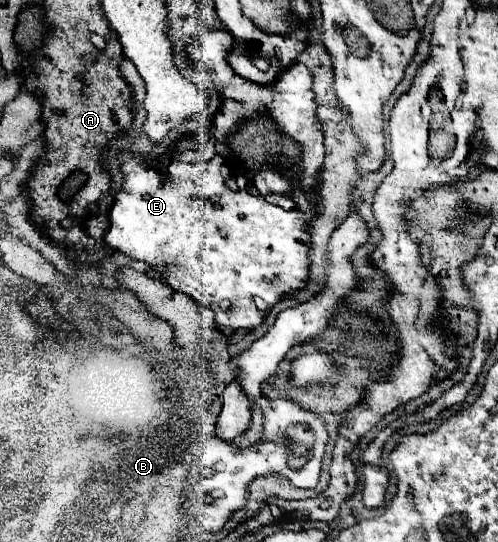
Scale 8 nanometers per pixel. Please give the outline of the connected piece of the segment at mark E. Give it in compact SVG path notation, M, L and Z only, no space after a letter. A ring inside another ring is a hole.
M136 155L132 159L120 159L122 161L122 173L124 173L124 187L122 191L116 195L116 201L114 201L114 207L108 215L108 221L110 221L110 227L104 235L104 241L112 247L112 249L118 249L126 255L130 255L132 259L136 261L146 261L148 265L152 265L154 269L158 269L162 275L164 275L164 281L174 289L174 291L180 291L180 293L186 293L188 297L192 297L196 303L200 303L202 307L208 307L216 313L216 323L220 327L220 331L226 335L226 337L232 337L234 333L238 331L252 331L258 327L258 307L254 303L256 297L262 297L266 303L270 305L276 305L278 301L282 301L286 295L292 295L300 289L306 287L306 281L308 281L308 275L310 275L310 261L308 261L308 251L310 251L310 233L308 233L308 221L312 217L314 211L284 211L282 207L278 205L272 205L268 203L262 195L252 195L250 189L246 187L254 187L254 177L250 177L250 171L246 169L240 169L240 167L234 167L232 163L228 163L224 157L220 155L214 155L212 159L208 161L200 161L200 163L182 163L182 161L160 161L153 166L148 165L146 159L136 159ZM166 168L169 172L168 179L166 179L166 185L164 179L162 179L162 173L160 169ZM226 179L234 181L236 183L236 191L232 191L228 185L226 185Z

